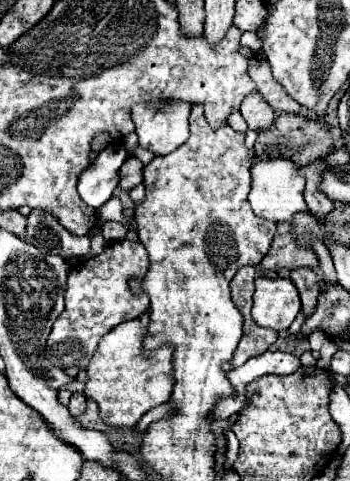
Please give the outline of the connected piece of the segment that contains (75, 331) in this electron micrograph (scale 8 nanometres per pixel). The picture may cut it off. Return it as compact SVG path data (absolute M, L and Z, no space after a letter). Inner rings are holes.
M121 240L107 244L99 256L89 258L87 262L75 266L69 272L65 290L65 310L53 324L51 336L47 338L47 354L55 358L61 370L65 370L69 376L77 376L89 366L89 360L93 358L99 346L99 340L109 330L113 330L121 322L141 316L149 308L147 294L132 294L129 286L131 278L141 282L147 270L149 256L145 246L141 246L141 242Z

